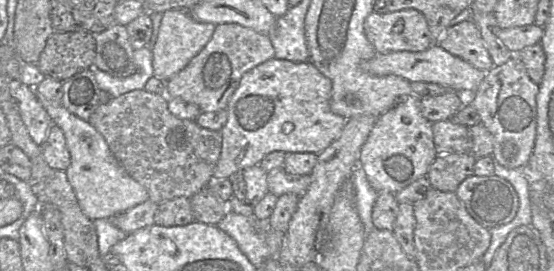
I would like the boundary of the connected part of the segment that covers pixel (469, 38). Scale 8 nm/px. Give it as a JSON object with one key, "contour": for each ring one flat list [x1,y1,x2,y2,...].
{"contour":[[471,18,451,25,442,36,439,45,479,70,487,72,493,67,481,32]]}

